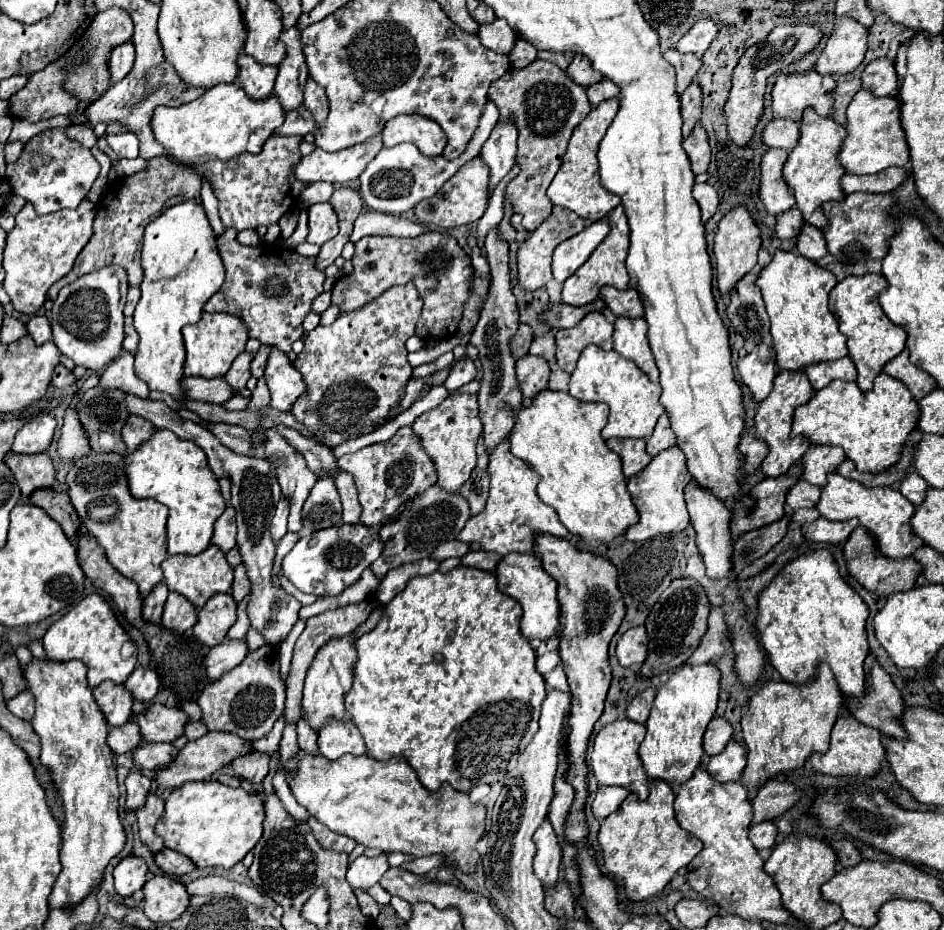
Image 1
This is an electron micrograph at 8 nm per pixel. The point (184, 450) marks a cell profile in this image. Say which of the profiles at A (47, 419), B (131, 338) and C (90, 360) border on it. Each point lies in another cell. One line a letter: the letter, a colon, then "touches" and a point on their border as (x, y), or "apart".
A: apart
B: apart
C: apart

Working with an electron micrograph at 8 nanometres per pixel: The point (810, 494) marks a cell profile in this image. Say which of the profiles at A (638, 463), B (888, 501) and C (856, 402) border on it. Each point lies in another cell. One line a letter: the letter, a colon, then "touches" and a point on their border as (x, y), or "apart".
A: apart
B: touches (818, 499)
C: touches (811, 483)

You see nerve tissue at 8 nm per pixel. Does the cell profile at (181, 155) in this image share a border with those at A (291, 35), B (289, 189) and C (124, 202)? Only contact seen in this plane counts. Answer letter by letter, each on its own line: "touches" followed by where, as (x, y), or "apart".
A: touches (279, 102)
B: touches (236, 155)
C: touches (179, 162)

